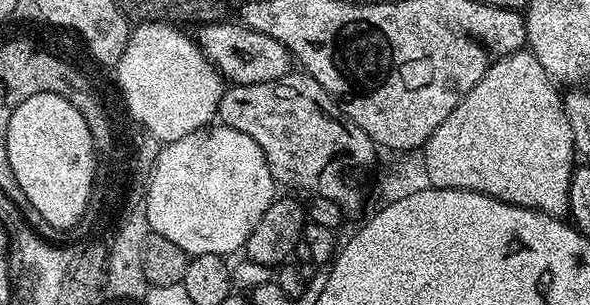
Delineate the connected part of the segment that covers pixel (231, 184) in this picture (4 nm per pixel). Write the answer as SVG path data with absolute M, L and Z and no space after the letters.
M215 123L160 148L148 183L147 214L152 233L171 239L191 257L227 257L246 246L253 227L261 223L261 215L269 211L276 196L277 182L261 147L257 147L257 143L249 135L241 135L241 131Z

